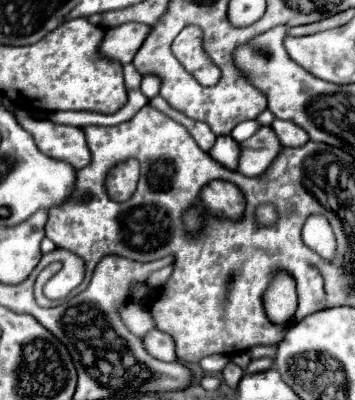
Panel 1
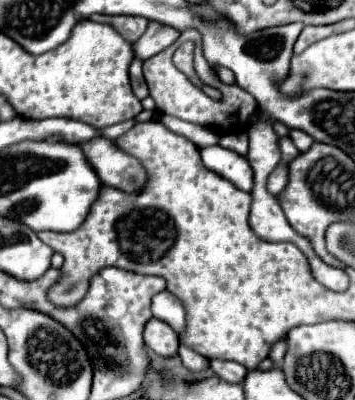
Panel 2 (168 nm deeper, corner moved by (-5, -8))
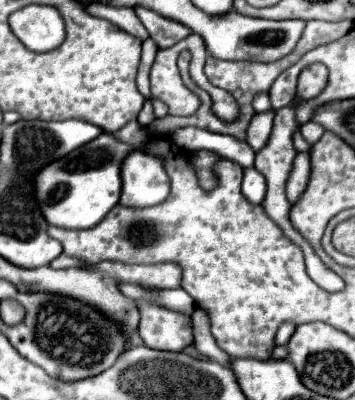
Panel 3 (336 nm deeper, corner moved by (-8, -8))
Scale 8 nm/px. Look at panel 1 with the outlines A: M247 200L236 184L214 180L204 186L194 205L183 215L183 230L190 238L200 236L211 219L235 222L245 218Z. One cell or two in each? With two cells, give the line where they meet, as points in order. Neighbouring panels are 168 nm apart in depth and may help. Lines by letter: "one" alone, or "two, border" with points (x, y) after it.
A: one

